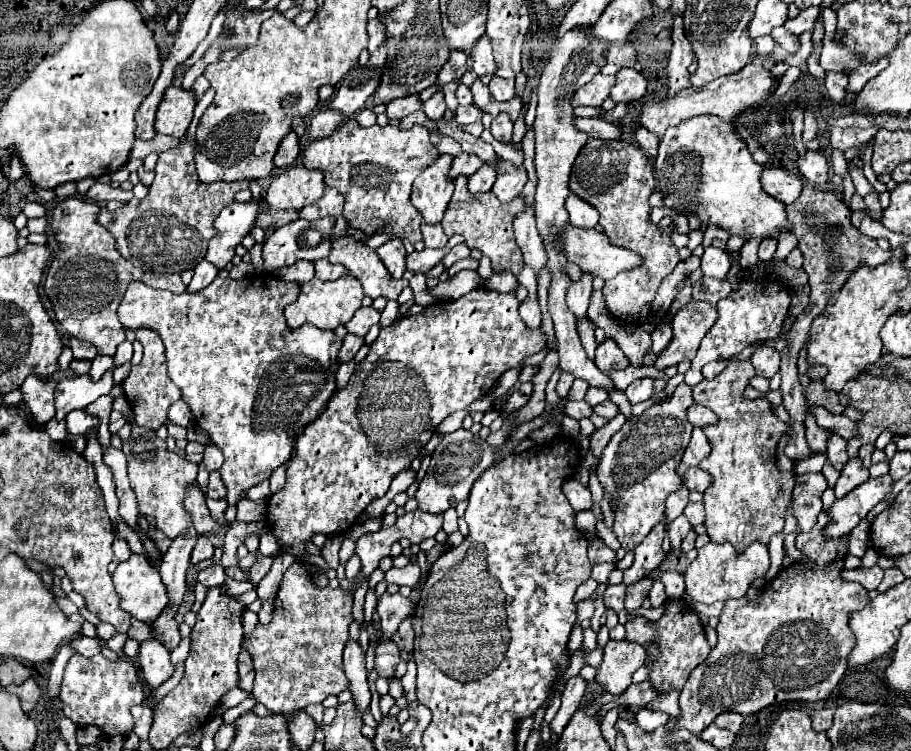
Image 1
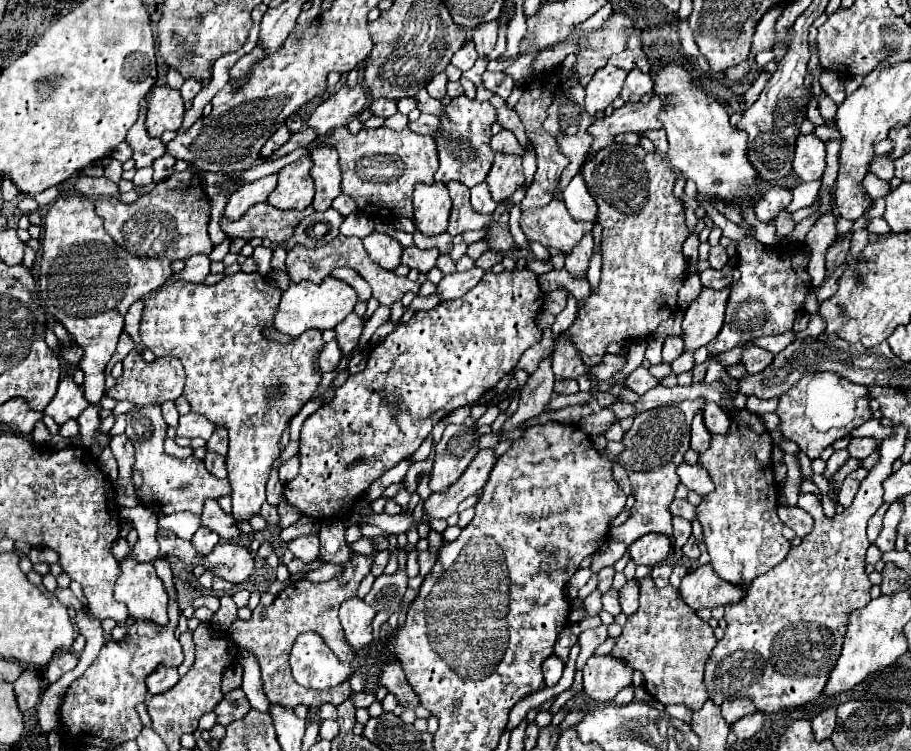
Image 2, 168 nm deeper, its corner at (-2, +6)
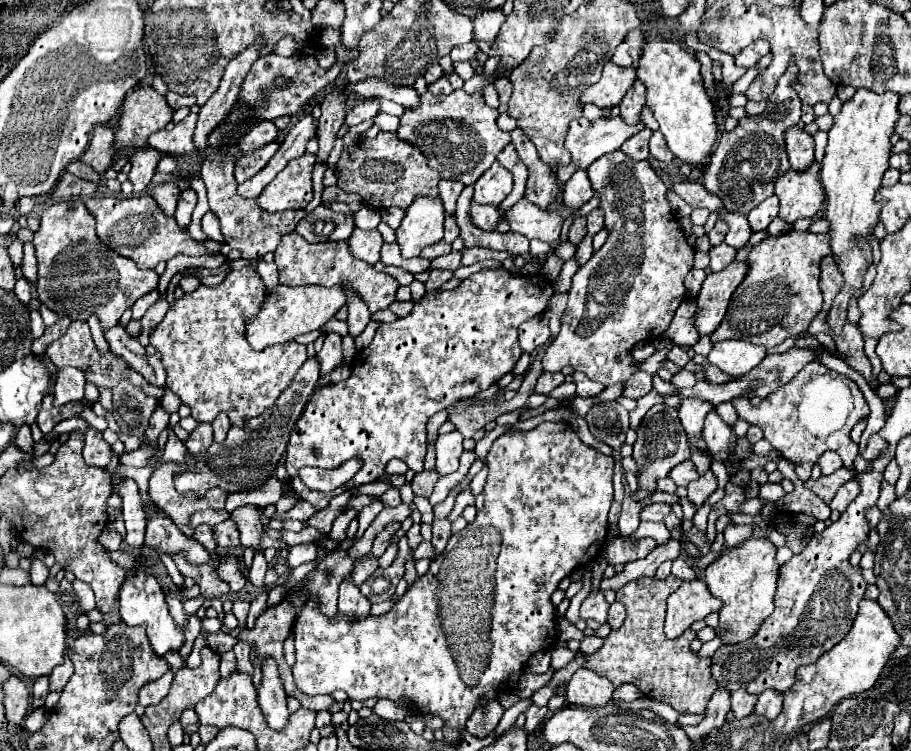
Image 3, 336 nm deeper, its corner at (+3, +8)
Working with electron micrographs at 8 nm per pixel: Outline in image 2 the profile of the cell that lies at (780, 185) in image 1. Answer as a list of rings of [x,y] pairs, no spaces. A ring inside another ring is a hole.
[[[771,186],[761,200],[755,204],[755,214],[759,220],[769,222],[773,220],[781,208],[785,208],[791,202],[791,188],[787,186]]]

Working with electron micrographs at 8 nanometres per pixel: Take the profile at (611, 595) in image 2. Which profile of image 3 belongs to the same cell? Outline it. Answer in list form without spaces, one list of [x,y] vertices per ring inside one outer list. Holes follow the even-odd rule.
[[[592,592],[592,594],[582,602],[580,618],[582,618],[582,620],[596,620],[596,622],[604,624],[604,622],[606,622],[606,616],[608,616],[608,602],[604,600],[604,594]]]

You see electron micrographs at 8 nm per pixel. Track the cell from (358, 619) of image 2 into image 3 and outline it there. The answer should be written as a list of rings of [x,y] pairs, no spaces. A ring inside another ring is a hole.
[[[344,578],[340,584],[338,614],[350,614],[354,618],[364,618],[370,614],[370,600],[360,592],[352,578]]]

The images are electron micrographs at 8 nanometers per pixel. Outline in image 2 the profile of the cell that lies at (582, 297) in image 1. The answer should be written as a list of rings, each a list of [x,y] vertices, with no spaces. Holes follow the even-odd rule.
[[[589,234],[589,238],[585,238],[585,242],[581,242],[581,246],[565,258],[565,270],[573,278],[583,278],[587,274],[591,256],[593,256],[593,236]]]

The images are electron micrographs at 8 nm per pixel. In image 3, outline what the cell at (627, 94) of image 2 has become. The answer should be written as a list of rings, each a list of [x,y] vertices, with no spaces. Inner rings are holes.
[[[638,80],[638,84],[628,90],[628,96],[624,96],[620,104],[620,118],[626,124],[638,124],[642,108],[644,108],[644,94],[646,94],[646,88]]]

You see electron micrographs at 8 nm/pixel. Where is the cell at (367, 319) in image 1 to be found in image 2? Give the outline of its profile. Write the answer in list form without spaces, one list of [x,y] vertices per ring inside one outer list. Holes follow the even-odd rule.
[[[355,312],[349,314],[349,318],[345,318],[345,322],[341,322],[341,326],[335,328],[337,330],[337,342],[343,350],[343,354],[349,354],[359,344],[363,328],[365,328],[365,318],[357,316]]]

